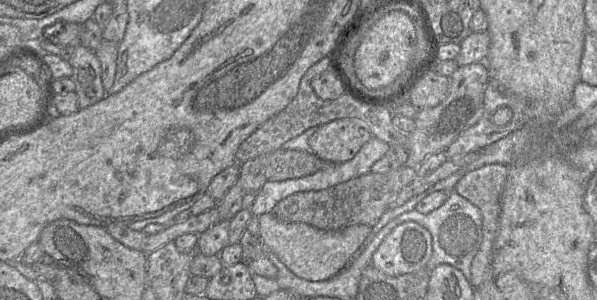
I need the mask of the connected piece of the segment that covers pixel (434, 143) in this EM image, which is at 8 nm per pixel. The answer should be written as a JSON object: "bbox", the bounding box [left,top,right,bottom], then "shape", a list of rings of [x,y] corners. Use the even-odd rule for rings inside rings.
{"bbox":[406,61,489,167],"shape":[[[480,61],[458,66],[449,78],[444,99],[434,107],[419,109],[414,118],[415,129],[409,136],[406,165],[417,167],[428,156],[444,151],[462,131],[476,124],[483,115],[484,91],[489,81],[486,63]]]}

